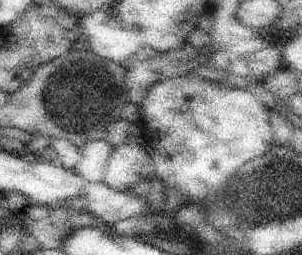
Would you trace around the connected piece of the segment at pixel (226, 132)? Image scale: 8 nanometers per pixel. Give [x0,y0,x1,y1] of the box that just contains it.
[104,73,277,203]

